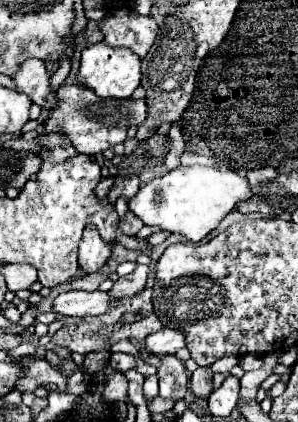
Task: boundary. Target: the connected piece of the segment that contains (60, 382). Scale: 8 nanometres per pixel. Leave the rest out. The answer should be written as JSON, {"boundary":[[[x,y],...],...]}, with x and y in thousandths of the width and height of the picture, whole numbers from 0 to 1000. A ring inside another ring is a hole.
{"boundary":[[[67,846],[54,855],[81,860],[81,870],[87,870],[81,889],[67,893],[67,908],[54,908],[60,927],[114,927],[134,912],[148,912],[161,927],[188,927],[188,922],[221,917],[221,898],[188,874],[174,874],[174,865],[154,851]]]}

